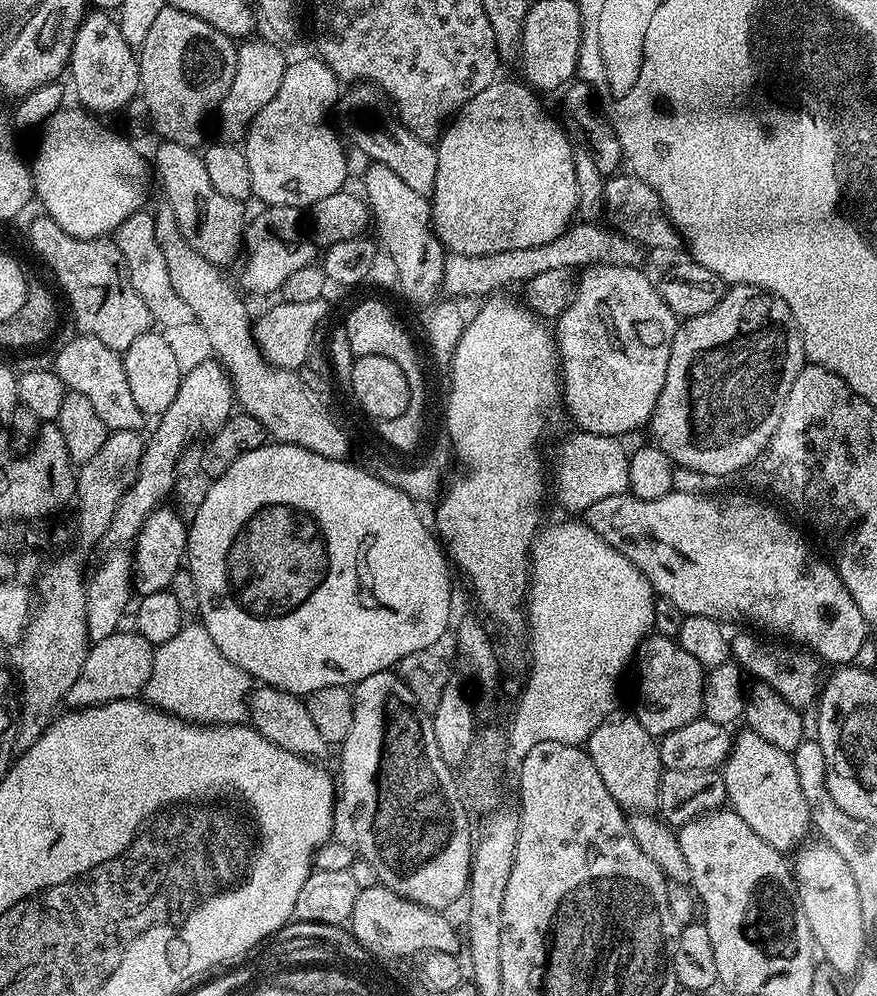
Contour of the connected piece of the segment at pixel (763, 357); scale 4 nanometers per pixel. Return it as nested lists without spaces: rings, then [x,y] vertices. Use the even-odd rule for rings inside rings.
[[[734,284],[725,291],[722,302],[714,306],[714,310],[706,310],[706,314],[687,317],[677,327],[674,342],[670,346],[670,362],[666,366],[666,382],[662,386],[662,394],[658,394],[658,402],[648,421],[647,431],[652,431],[651,443],[660,448],[677,469],[689,468],[692,472],[701,472],[704,476],[728,476],[731,472],[740,472],[743,468],[751,469],[768,448],[774,430],[778,430],[778,418],[782,418],[782,406],[786,406],[786,398],[790,394],[790,386],[794,386],[794,378],[804,369],[806,357],[800,331],[796,319],[790,314],[790,306],[782,302],[764,288],[749,284]]]

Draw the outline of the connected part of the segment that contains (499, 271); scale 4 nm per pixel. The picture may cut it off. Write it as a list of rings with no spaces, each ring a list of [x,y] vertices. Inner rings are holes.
[[[576,222],[567,228],[554,242],[542,242],[542,246],[526,246],[526,250],[498,250],[498,254],[482,254],[481,256],[467,256],[453,252],[445,255],[443,269],[442,288],[445,293],[449,292],[449,297],[460,298],[456,296],[480,296],[487,297],[489,294],[499,293],[501,290],[508,290],[511,284],[517,286],[525,282],[538,278],[538,274],[547,274],[549,270],[562,270],[568,272],[582,270],[587,266],[594,264],[617,264],[618,266],[630,266],[631,268],[640,268],[643,265],[645,249],[631,240],[628,236],[623,236],[621,232],[611,230],[609,227],[599,228],[601,225],[596,222]]]

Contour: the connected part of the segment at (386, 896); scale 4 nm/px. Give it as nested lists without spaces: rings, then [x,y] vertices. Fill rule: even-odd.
[[[377,886],[361,888],[358,902],[354,902],[354,914],[350,921],[350,931],[358,943],[373,957],[413,956],[419,957],[426,952],[446,950],[459,953],[462,948],[462,936],[444,917],[443,911],[435,908],[423,908],[410,902],[388,888]]]

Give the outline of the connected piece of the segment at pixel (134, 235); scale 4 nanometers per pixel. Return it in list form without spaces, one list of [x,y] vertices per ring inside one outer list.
[[[148,210],[130,214],[130,218],[126,218],[126,222],[122,222],[116,229],[114,243],[122,254],[124,265],[128,267],[128,277],[134,290],[138,290],[142,302],[146,302],[153,321],[165,330],[168,327],[190,323],[194,317],[190,306],[186,306],[186,302],[178,298],[174,286],[170,284],[170,270],[166,264],[166,258],[163,257],[162,246],[159,245],[158,238],[154,236],[155,221],[155,215]]]

